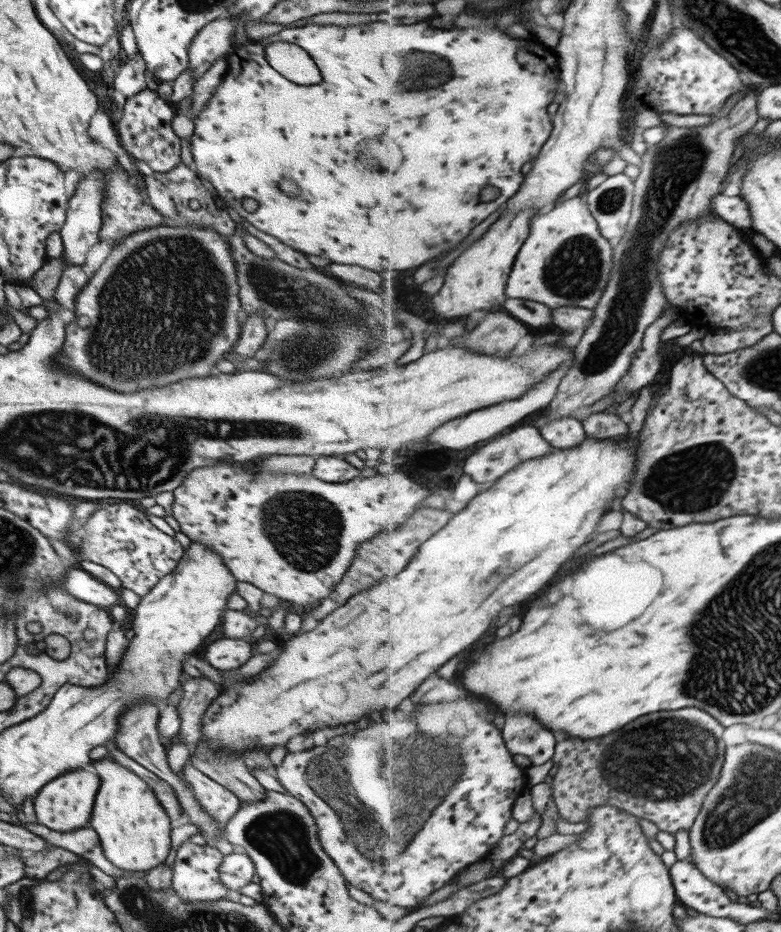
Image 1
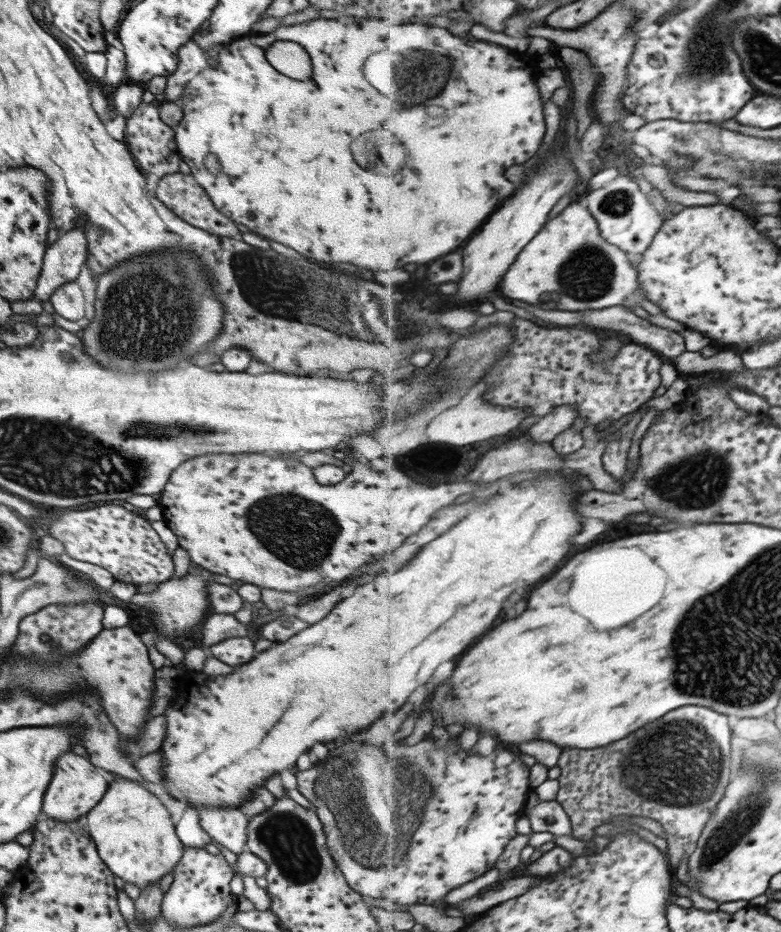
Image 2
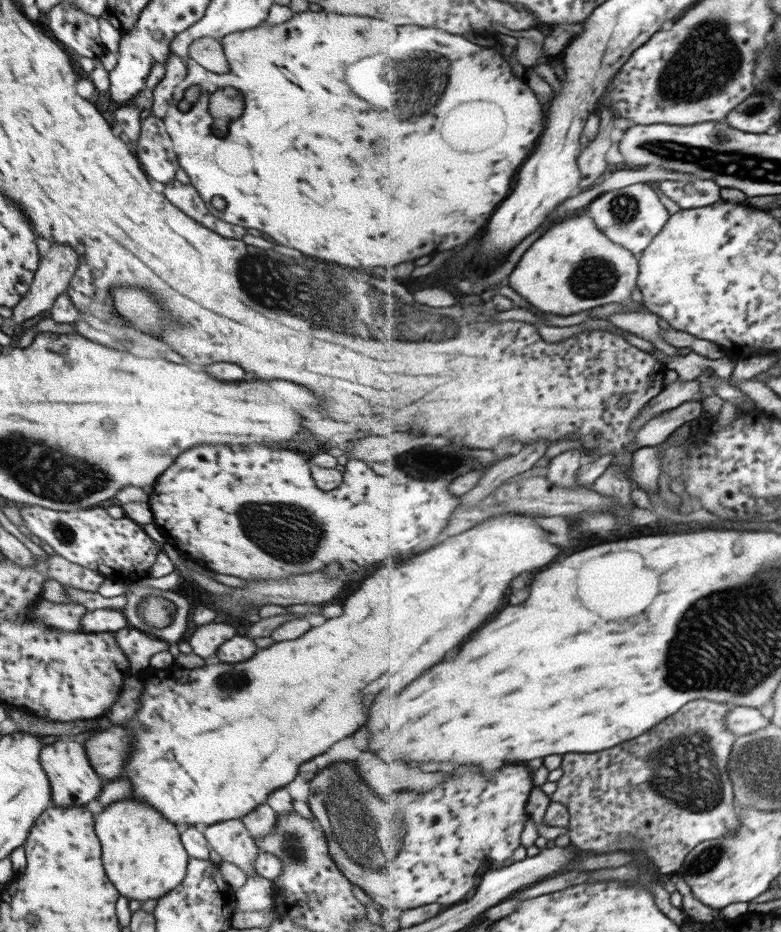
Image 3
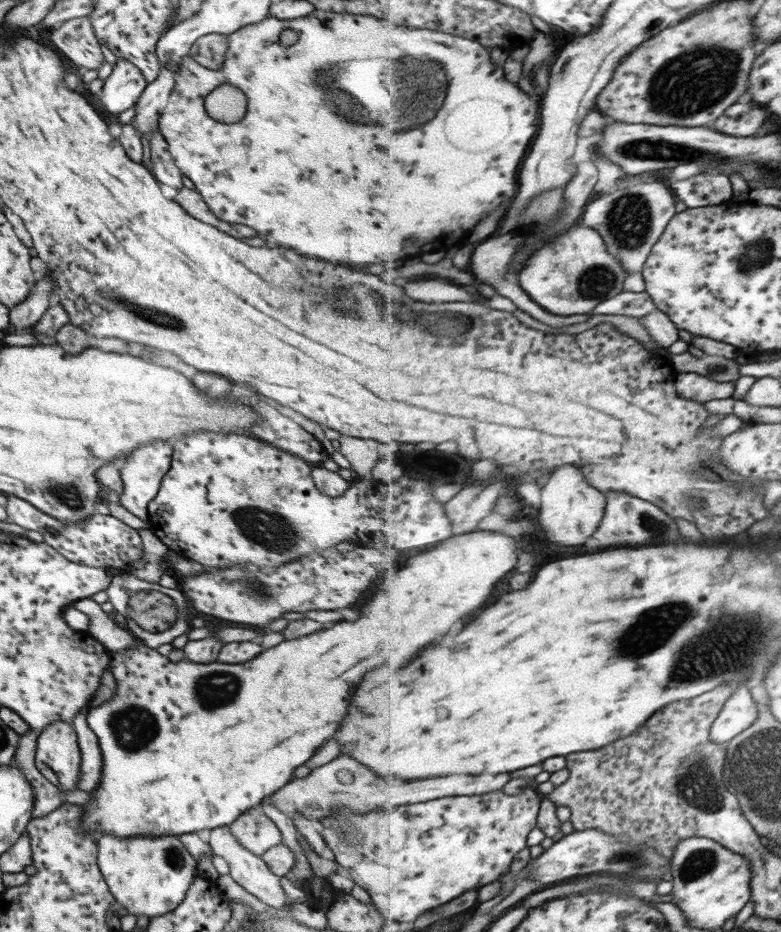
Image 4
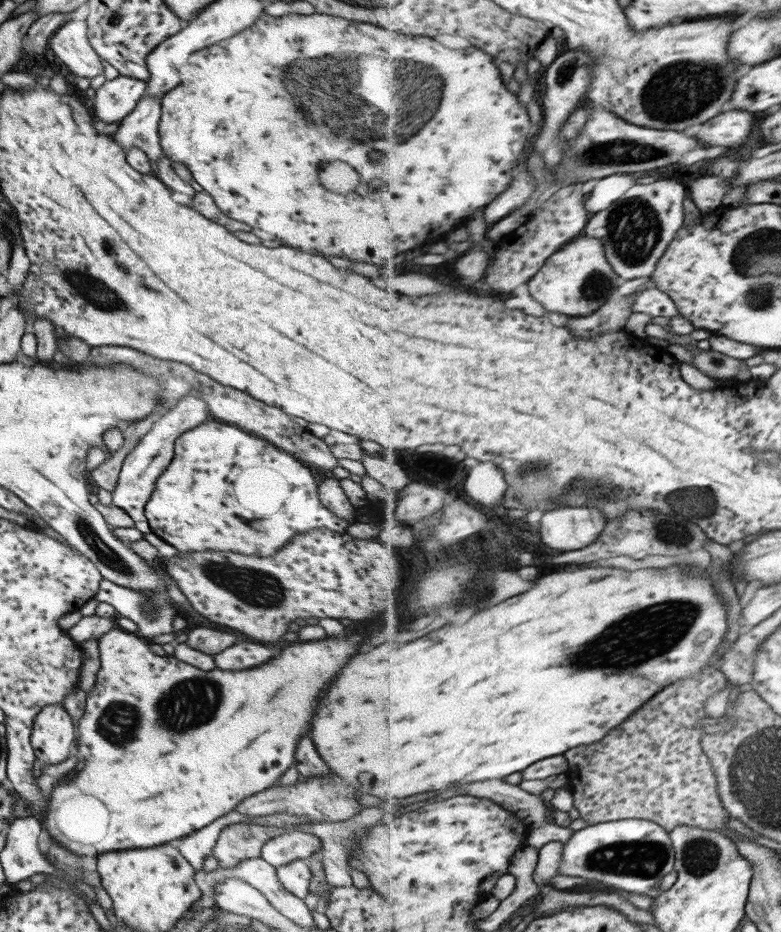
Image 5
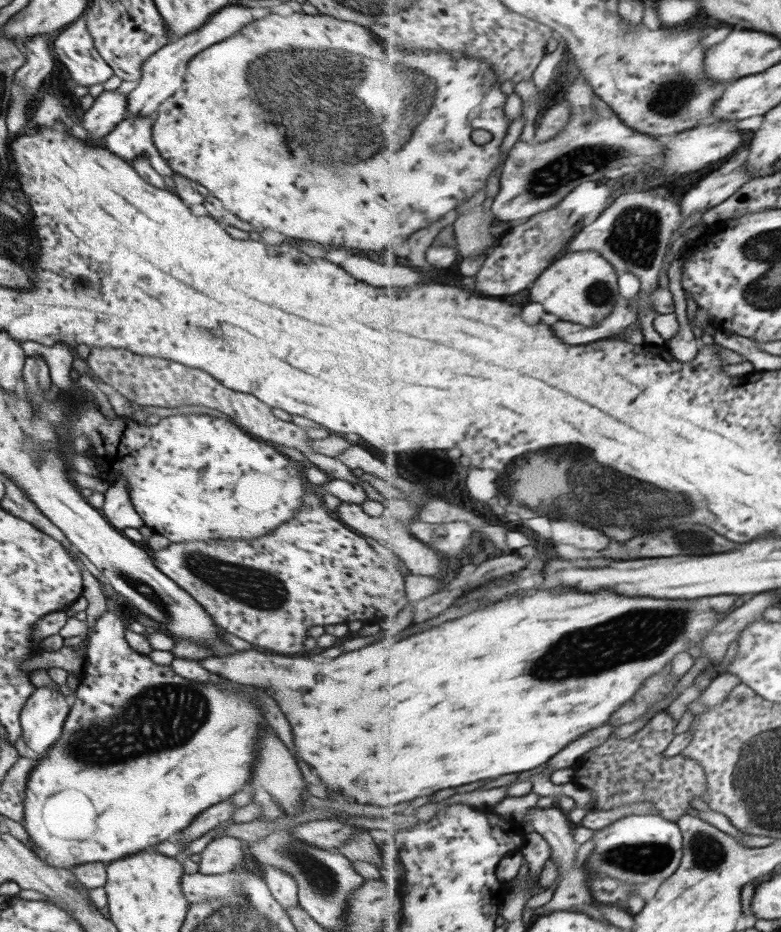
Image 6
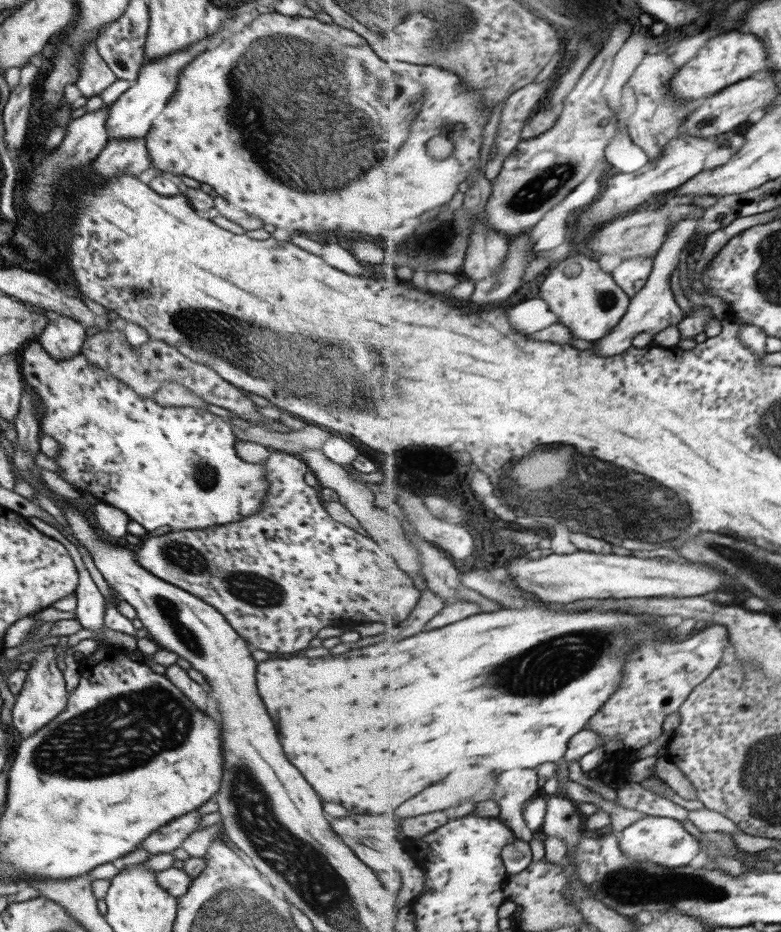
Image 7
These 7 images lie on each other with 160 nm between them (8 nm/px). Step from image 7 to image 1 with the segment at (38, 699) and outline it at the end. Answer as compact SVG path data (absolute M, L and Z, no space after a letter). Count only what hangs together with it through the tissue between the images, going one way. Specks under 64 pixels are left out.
M88 767L70 770L47 781L32 798L35 822L55 832L72 832L87 826L97 787L98 776Z

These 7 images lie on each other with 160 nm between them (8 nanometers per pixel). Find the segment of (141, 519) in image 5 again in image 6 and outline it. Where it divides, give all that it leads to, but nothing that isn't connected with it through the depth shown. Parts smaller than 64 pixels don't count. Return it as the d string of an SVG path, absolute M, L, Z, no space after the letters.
M119 475L110 482L105 491L102 508L99 510L105 520L120 531L122 528L141 528L144 522L130 503L128 480Z

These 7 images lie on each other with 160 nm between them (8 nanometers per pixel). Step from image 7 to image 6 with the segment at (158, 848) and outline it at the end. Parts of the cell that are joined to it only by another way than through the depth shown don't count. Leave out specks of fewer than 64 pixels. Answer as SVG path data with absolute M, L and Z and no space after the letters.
M221 801L209 808L203 810L196 816L196 820L189 826L186 826L181 832L174 834L170 838L171 841L184 840L187 842L199 838L202 834L205 834L208 830L215 828L220 823L228 821L231 814L233 814L235 807L229 801Z

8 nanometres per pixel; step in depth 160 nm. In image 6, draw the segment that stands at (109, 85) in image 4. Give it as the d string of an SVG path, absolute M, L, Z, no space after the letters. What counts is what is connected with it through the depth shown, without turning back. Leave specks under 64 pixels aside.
M120 89L113 91L102 91L97 98L94 99L94 103L91 108L84 112L81 116L81 124L85 128L85 134L89 136L86 139L91 144L102 143L103 138L115 128L115 126L125 119L125 95Z

